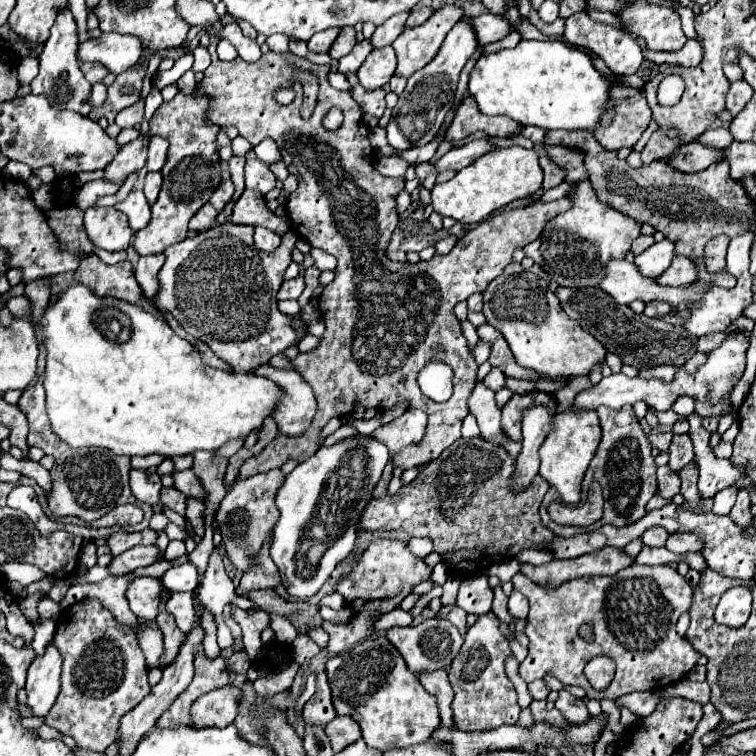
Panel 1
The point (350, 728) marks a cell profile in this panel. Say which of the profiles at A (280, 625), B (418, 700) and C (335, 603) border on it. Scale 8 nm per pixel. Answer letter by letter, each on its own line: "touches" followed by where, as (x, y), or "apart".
A: apart
B: touches (354, 721)
C: apart

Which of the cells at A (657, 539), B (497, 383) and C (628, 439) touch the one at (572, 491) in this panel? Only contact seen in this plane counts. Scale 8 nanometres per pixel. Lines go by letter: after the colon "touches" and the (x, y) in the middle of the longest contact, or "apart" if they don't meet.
A: apart
B: apart
C: touches (592, 458)

